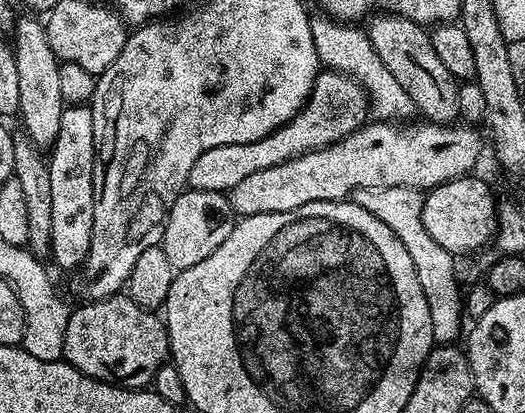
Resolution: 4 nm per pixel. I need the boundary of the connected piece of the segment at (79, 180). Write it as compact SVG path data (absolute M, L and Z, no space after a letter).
M88 104L66 105L59 119L59 133L47 153L51 177L52 228L51 261L61 269L73 271L89 253L91 227L95 219L95 127L93 111Z

